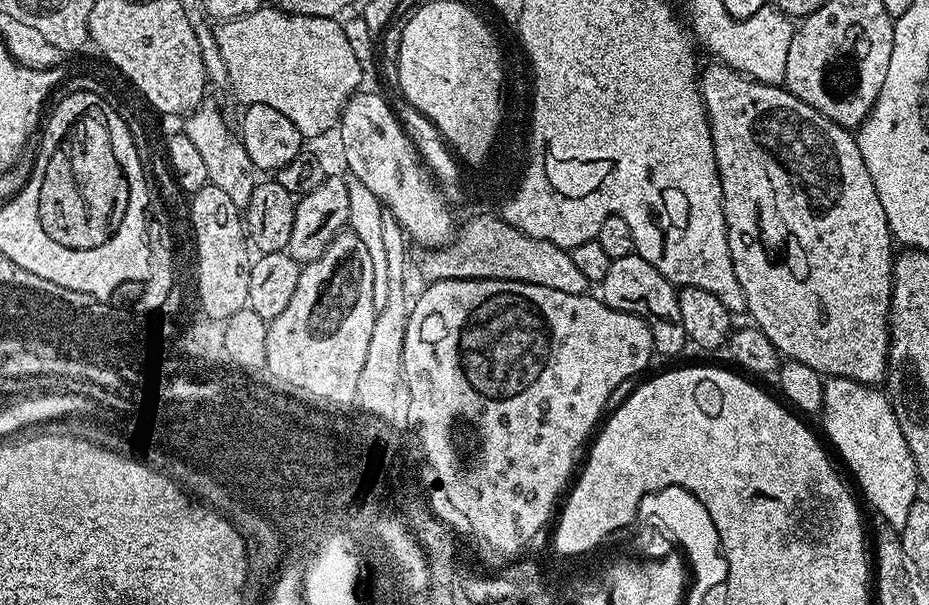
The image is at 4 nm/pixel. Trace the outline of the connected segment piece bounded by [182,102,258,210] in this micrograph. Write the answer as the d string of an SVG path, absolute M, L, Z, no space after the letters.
M205 102L193 112L187 113L185 120L188 121L182 124L182 130L186 138L194 142L194 146L202 157L208 182L218 186L218 190L224 191L236 208L247 209L258 185L258 178L250 162L250 154L246 154L239 135L233 129L232 132L228 129L227 118L211 102Z

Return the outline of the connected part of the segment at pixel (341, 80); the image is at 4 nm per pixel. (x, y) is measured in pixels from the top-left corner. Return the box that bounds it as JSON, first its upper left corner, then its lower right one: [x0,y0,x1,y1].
[215,6,362,137]

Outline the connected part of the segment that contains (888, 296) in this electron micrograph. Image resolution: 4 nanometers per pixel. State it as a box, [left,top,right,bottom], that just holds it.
[698,62,894,385]

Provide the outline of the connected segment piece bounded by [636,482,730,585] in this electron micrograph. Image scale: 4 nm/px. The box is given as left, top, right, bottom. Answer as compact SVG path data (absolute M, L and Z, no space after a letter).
M672 483L670 485L658 486L657 489L649 489L648 493L642 494L640 505L636 511L636 520L644 523L644 536L653 540L645 544L644 548L650 554L660 551L660 543L664 544L688 544L692 553L687 554L686 560L689 565L700 568L708 564L712 571L712 580L716 584L723 585L730 574L730 561L726 558L726 549L722 546L722 538L718 535L718 526L714 518L710 518L702 502L684 487Z

